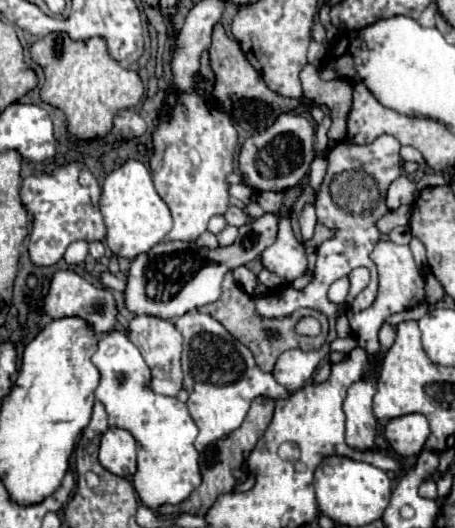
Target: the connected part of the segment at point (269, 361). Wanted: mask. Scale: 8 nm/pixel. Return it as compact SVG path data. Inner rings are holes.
M231 272L225 276L225 282L223 282L223 294L221 298L215 302L215 304L207 304L203 308L199 308L199 312L207 312L209 316L213 316L215 320L219 320L239 342L243 342L255 356L255 362L259 364L259 368L263 372L273 372L273 366L275 366L275 360L279 358L279 354L283 354L285 350L289 348L303 348L303 350L313 350L313 346L321 346L321 342L325 340L327 336L327 318L325 314L317 312L317 310L311 310L311 308L299 308L295 310L291 316L285 316L283 320L269 320L269 318L263 318L255 312L255 300L253 296L249 296L231 276ZM303 316L313 316L321 322L321 334L319 336L299 336L295 332L295 322ZM267 328L275 328L281 332L281 338L275 338L275 340L267 340L265 338L265 330Z

